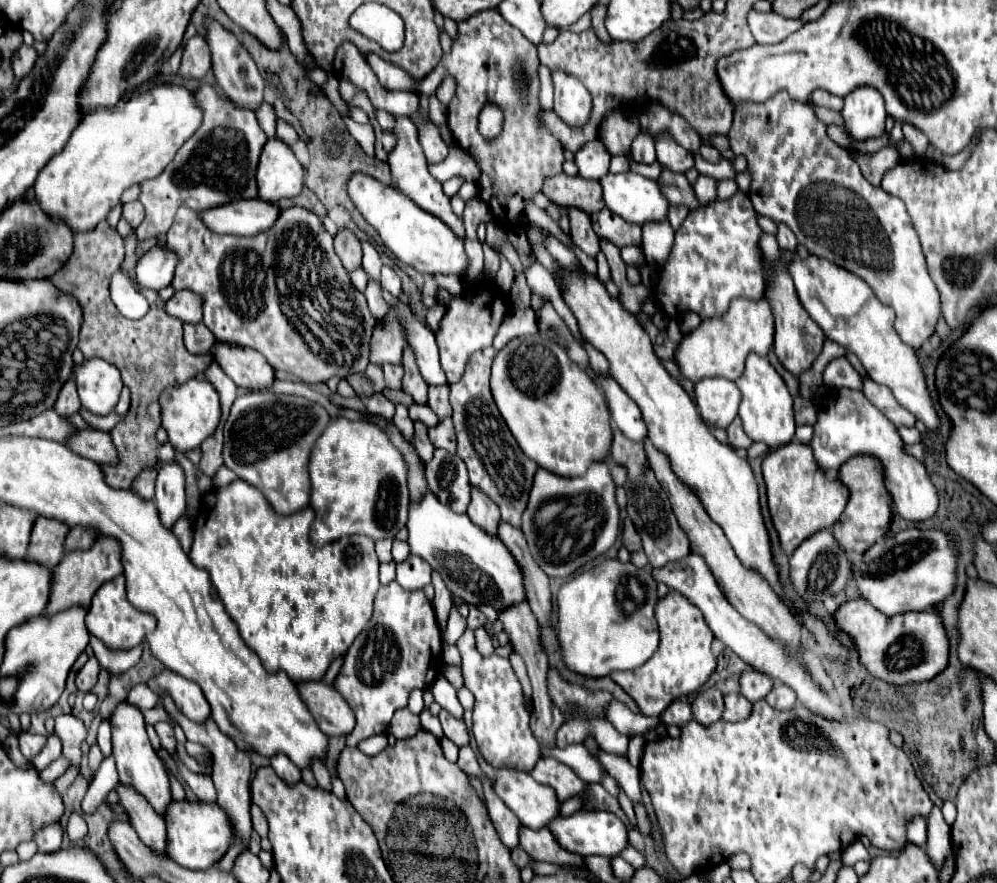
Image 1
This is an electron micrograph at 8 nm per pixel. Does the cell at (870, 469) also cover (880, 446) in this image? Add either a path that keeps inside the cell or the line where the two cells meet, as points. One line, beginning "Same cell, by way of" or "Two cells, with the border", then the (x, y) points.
Two cells, with the border (836, 474), (841, 465), (853, 457), (863, 455), (874, 457), (882, 465), (884, 484), (892, 499), (893, 513)

